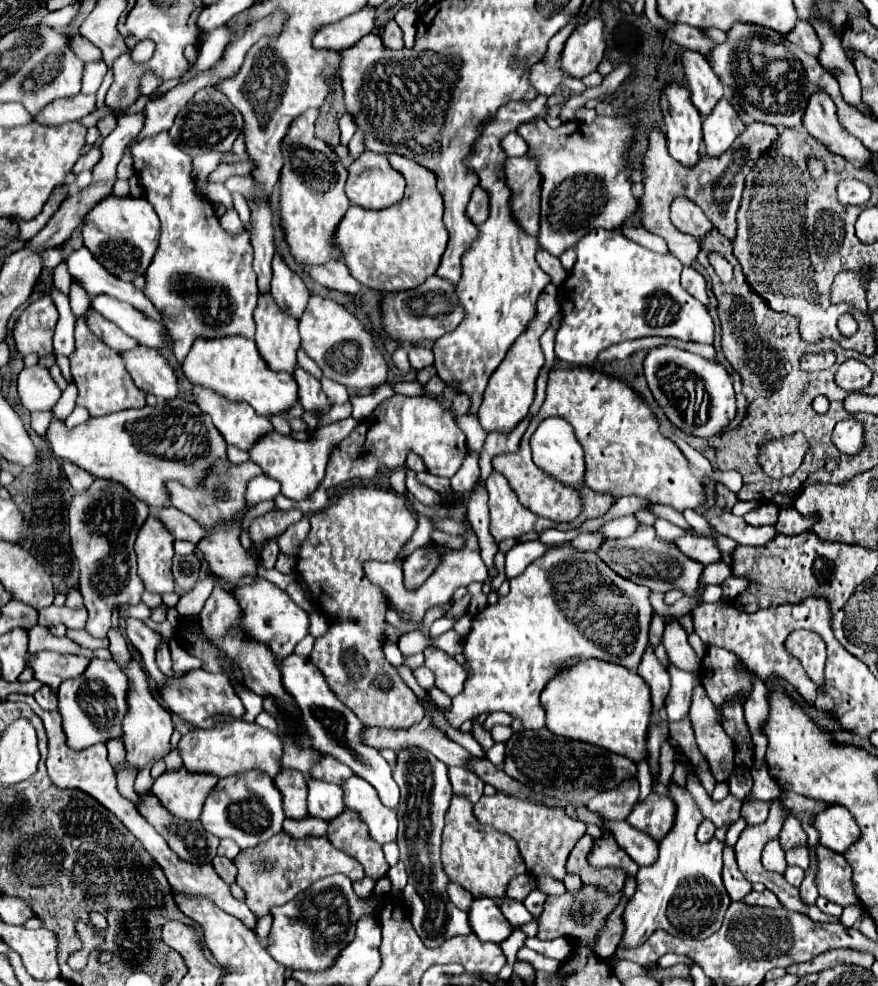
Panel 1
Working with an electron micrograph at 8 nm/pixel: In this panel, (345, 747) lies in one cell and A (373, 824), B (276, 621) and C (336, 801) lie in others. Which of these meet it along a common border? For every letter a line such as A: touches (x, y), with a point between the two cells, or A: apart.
A: touches (375, 790)
B: touches (285, 657)
C: apart

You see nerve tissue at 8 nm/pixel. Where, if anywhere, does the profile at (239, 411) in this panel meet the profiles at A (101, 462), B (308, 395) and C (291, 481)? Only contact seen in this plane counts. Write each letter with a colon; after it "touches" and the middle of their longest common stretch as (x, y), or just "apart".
A: touches (211, 422)
B: apart
C: touches (258, 438)

